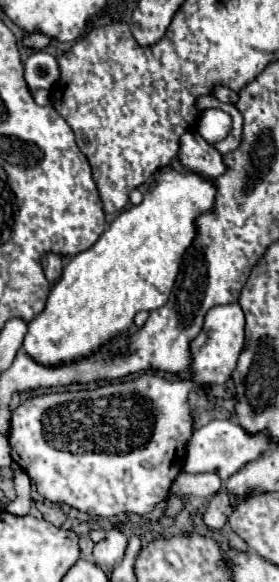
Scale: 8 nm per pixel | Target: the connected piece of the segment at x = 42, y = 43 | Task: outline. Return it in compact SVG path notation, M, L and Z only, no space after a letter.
M27 34L23 38L23 46L33 48L33 50L45 50L49 46L49 42L51 42L51 38L45 34Z

